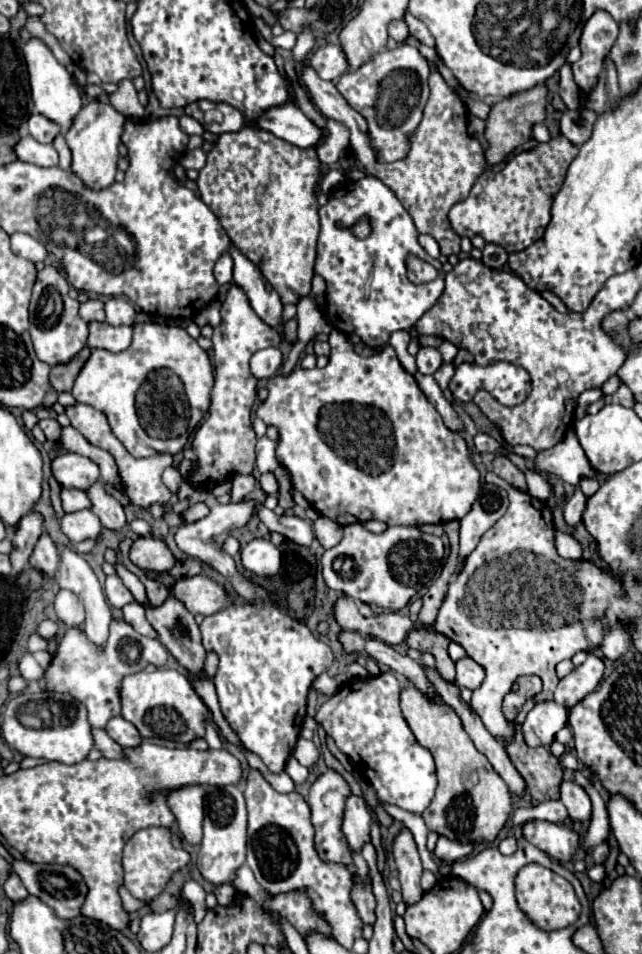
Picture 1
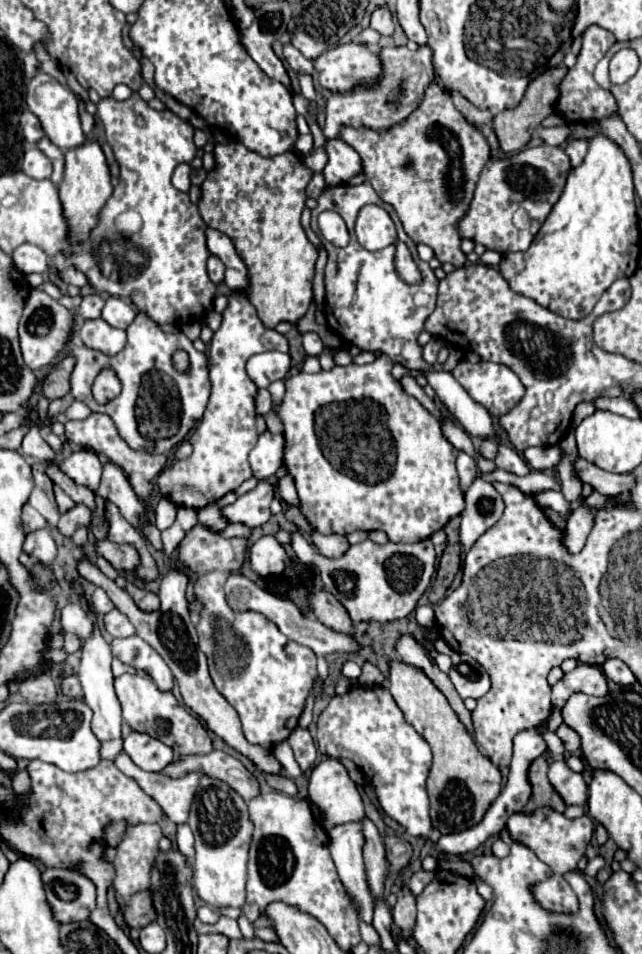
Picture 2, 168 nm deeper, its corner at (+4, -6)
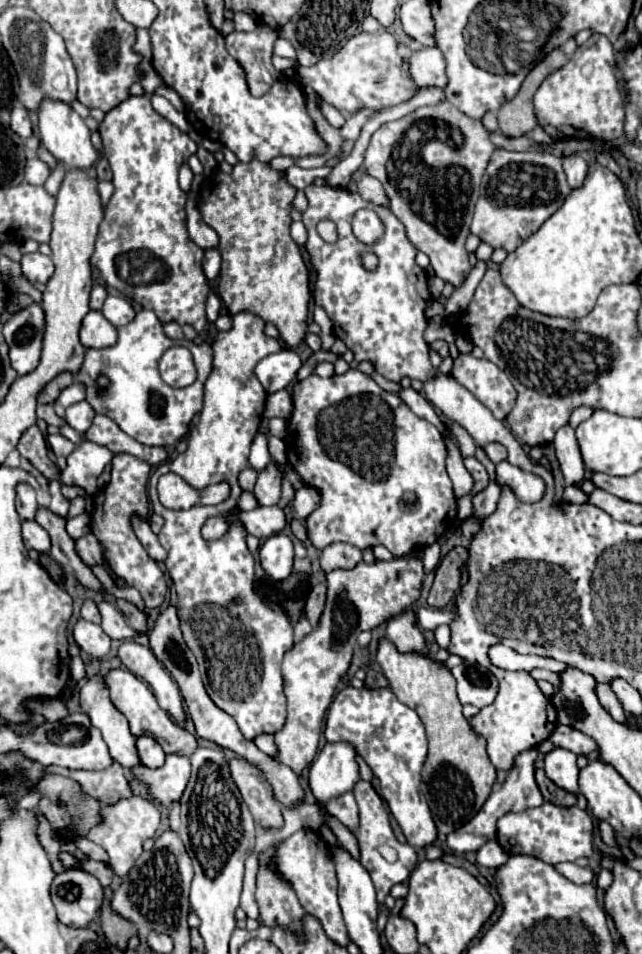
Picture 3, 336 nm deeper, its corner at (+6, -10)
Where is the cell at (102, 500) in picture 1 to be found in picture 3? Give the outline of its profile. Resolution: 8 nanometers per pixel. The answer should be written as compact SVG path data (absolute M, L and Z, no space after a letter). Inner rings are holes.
M30 426L20 442L18 442L18 452L36 468L42 472L44 478L48 480L60 480L60 468L48 458L48 448L46 448L46 440L40 434L38 426Z

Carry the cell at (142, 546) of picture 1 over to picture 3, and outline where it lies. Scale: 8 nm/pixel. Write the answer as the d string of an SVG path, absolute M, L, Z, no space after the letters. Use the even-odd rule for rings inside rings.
M88 532L86 536L82 536L82 538L76 540L76 552L82 558L82 562L88 564L88 566L106 564L106 550L98 542L98 538L94 538L92 532Z

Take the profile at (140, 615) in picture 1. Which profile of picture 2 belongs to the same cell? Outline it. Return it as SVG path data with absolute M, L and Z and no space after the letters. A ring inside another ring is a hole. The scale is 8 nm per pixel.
M110 610L104 616L104 628L114 636L114 638L126 638L126 636L134 636L136 630L130 624L130 620L120 612L120 610Z

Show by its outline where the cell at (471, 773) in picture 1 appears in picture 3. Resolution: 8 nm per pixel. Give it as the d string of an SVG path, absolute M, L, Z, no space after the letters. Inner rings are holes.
M380 640L376 662L388 678L394 696L412 708L426 726L428 758L422 770L420 792L432 810L438 832L450 834L478 814L496 782L496 770L486 754L486 740L474 734L468 720L462 716L454 678L444 664L422 658L422 654L398 654L390 640Z

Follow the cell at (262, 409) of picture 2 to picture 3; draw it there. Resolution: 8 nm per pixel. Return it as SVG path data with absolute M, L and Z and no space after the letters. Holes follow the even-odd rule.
M280 390L280 392L268 394L266 406L264 406L264 416L266 418L274 418L274 416L288 418L290 410L292 410L292 398L290 398L288 390Z

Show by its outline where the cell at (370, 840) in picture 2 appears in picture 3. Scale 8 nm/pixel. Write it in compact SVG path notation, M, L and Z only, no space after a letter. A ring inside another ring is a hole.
M344 794L342 798L336 798L334 802L324 804L324 808L336 816L346 828L350 828L352 832L356 832L356 828L360 826L360 814L358 814L358 806L352 794Z

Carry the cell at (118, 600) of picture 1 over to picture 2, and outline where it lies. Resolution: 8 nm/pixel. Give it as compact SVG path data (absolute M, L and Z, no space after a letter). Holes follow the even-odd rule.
M96 588L94 594L92 594L92 598L90 598L90 610L94 610L94 612L100 614L100 616L104 616L104 614L108 614L112 608L114 608L114 606L112 606L112 600L108 598L108 594L106 594L104 590Z

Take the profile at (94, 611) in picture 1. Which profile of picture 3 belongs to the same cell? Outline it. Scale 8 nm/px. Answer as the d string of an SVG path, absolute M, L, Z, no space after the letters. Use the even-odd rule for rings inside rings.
M96 674L96 676L88 676L86 682L84 682L84 686L80 688L80 708L82 708L82 712L88 714L92 726L100 730L100 734L102 734L102 738L104 738L108 750L110 750L110 756L112 756L118 764L122 764L122 768L128 770L130 766L140 764L140 762L138 762L138 752L134 750L136 736L130 734L130 730L128 730L128 722L126 722L126 716L124 716L124 714L112 704L112 700L110 700L110 692L108 692L108 686L106 686L106 682L104 682L104 678L102 678L100 674Z

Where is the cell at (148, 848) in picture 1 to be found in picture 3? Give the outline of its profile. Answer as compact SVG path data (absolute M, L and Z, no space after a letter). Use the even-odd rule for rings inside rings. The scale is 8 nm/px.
M132 796L132 798L116 802L114 806L102 806L102 818L104 818L102 824L92 828L86 838L100 844L108 852L108 856L110 856L108 866L112 868L112 872L116 876L120 876L124 880L128 876L128 872L132 870L132 866L136 864L136 860L140 858L140 854L144 852L142 844L148 838L154 838L154 834L160 826L160 812L150 800Z

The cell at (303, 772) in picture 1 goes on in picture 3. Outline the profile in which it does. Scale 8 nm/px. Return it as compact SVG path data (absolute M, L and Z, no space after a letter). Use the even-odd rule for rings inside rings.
M260 734L258 738L254 738L254 744L256 744L262 752L266 752L266 754L270 754L270 756L278 754L278 746L276 746L272 734Z

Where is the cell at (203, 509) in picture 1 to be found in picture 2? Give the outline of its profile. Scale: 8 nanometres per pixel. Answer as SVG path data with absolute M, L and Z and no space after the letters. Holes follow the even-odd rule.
M242 523L229 524L220 535L225 538L243 537L249 538L252 530Z

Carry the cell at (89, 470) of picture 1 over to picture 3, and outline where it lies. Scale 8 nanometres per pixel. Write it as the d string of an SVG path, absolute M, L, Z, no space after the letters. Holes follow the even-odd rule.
M84 440L68 458L66 468L62 470L62 484L80 486L86 494L94 496L98 492L98 478L104 472L104 466L112 460L110 450L94 442Z

